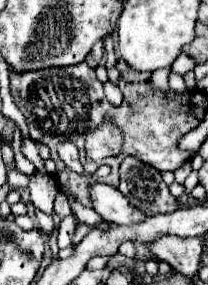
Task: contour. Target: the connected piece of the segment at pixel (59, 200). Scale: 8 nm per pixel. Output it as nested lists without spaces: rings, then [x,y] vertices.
[[[58,193],[56,195],[56,201],[54,201],[54,211],[60,215],[60,217],[66,217],[72,213],[70,209],[70,203],[68,203],[68,197],[64,193]]]

